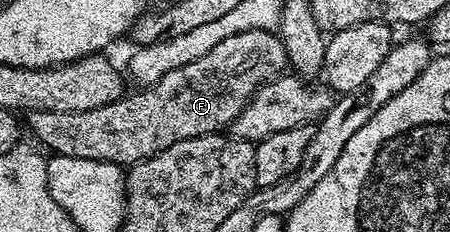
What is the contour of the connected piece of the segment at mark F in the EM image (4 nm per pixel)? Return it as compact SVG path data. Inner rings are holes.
M265 29L241 31L237 35L229 35L229 39L221 39L221 43L217 43L213 51L205 51L201 59L193 59L193 63L185 63L185 67L177 67L169 71L155 85L135 91L139 93L133 94L132 97L124 95L118 101L102 105L93 111L66 113L65 111L33 109L26 114L25 125L26 128L27 125L31 128L32 135L44 145L42 146L44 150L52 149L50 151L52 154L130 167L173 147L173 143L181 143L190 137L200 137L206 133L226 130L237 119L237 115L241 115L241 111L249 103L251 96L262 85L267 85L280 76L288 65L283 42L274 32Z

